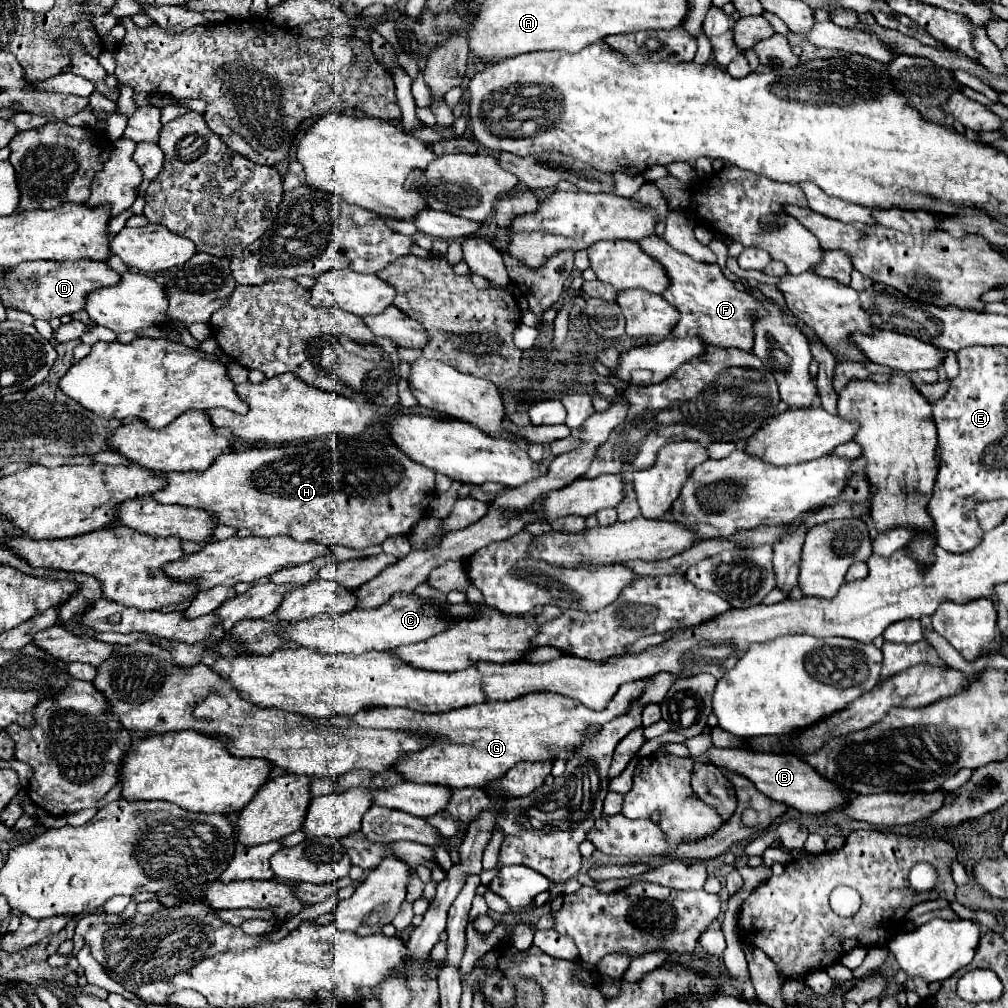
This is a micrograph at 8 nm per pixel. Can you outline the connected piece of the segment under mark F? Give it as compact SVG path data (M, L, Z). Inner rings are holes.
M651 236L639 242L639 246L659 260L671 280L671 286L663 292L663 298L675 306L681 314L677 326L673 328L675 338L695 336L705 342L705 346L721 346L721 348L739 348L749 352L753 348L753 322L765 314L757 298L753 298L745 290L737 290L731 280L721 274L717 264L701 264L693 258L669 248L661 236Z

